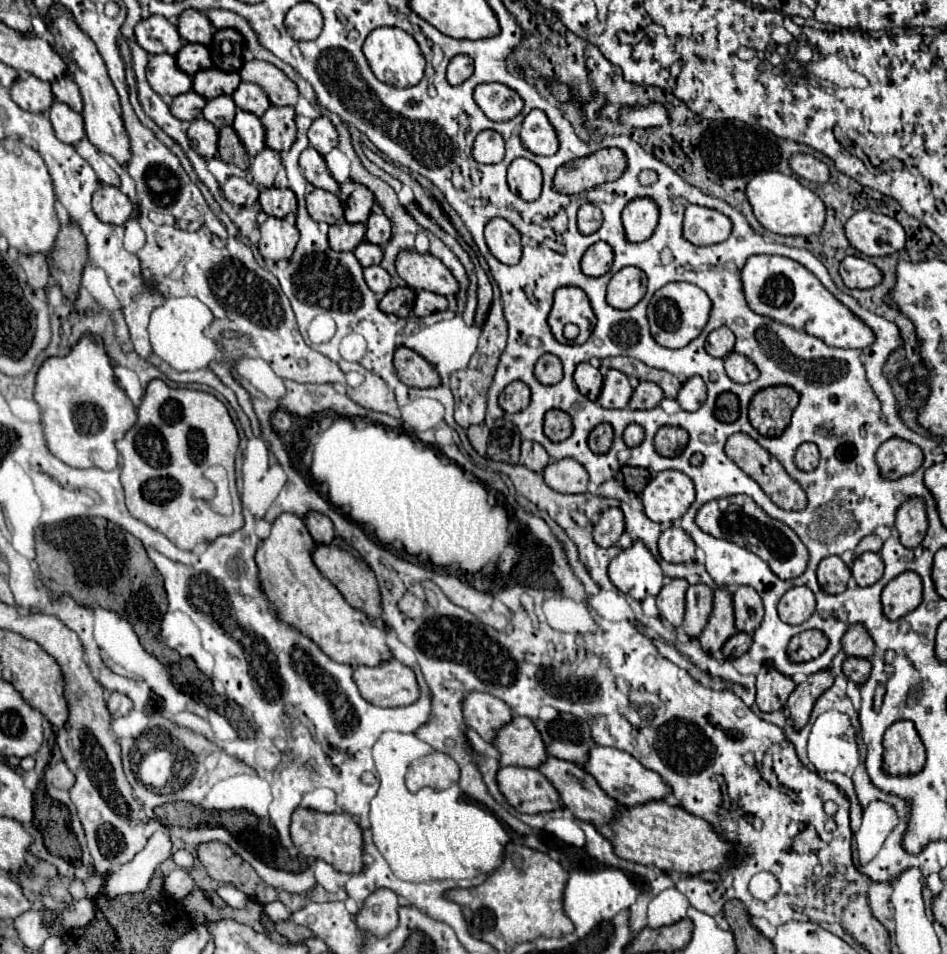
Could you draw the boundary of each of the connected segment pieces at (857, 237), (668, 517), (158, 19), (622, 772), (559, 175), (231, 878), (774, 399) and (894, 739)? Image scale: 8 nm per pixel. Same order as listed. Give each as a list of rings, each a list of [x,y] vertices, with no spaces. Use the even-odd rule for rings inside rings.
[[[857,211],[845,225],[845,235],[863,255],[893,255],[905,247],[905,229],[893,217]]]
[[[661,471],[647,483],[641,493],[643,511],[655,523],[671,523],[693,505],[695,489],[693,481],[681,471]]]
[[[151,15],[149,19],[143,19],[135,27],[137,43],[151,55],[155,53],[169,53],[177,55],[185,41],[181,41],[181,35],[177,33],[177,27],[161,15]]]
[[[595,745],[589,753],[589,763],[585,765],[585,771],[589,771],[597,779],[597,783],[609,797],[617,799],[625,807],[643,805],[645,801],[659,801],[659,799],[665,799],[667,795],[671,795],[669,785],[661,779],[659,773],[653,773],[651,769],[643,767],[633,755],[613,749],[613,747]]]
[[[599,149],[589,157],[579,157],[569,161],[569,165],[561,165],[555,173],[553,187],[561,193],[581,193],[607,181],[615,181],[625,173],[625,165],[627,161],[621,149]]]
[[[209,841],[201,843],[197,847],[199,861],[205,865],[207,875],[219,883],[231,883],[239,891],[243,891],[251,901],[257,901],[261,905],[281,899],[281,891],[273,889],[257,873],[253,873],[253,867],[243,861],[229,845],[223,841]]]
[[[775,385],[761,389],[751,399],[749,421],[761,435],[769,435],[769,429],[781,433],[789,425],[791,411],[797,407],[797,403],[799,393],[789,385]]]
[[[895,721],[883,737],[885,747],[885,771],[891,775],[907,775],[917,773],[925,765],[925,747],[921,737],[917,737],[917,729],[913,729],[913,721]]]

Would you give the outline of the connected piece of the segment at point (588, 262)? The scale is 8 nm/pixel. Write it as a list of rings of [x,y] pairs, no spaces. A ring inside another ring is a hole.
[[[605,241],[593,243],[581,259],[581,269],[589,277],[605,275],[611,269],[611,265],[613,265],[613,249],[611,245],[605,245]]]

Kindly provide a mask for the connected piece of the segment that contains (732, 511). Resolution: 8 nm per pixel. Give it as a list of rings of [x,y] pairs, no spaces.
[[[733,495],[733,497],[725,497],[725,499],[715,499],[705,503],[695,517],[697,525],[713,535],[713,537],[721,537],[721,539],[729,539],[745,549],[749,549],[751,553],[759,555],[769,567],[771,571],[779,577],[779,579],[793,579],[799,577],[805,567],[807,567],[807,547],[801,543],[801,539],[795,535],[793,529],[789,529],[783,521],[777,521],[773,517],[769,517],[751,497],[747,495]]]

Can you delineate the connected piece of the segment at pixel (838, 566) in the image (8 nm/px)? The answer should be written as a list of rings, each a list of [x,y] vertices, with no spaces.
[[[837,555],[825,557],[819,563],[817,579],[819,579],[819,585],[825,593],[833,593],[833,595],[843,593],[847,589],[849,577],[851,577],[851,569]]]

